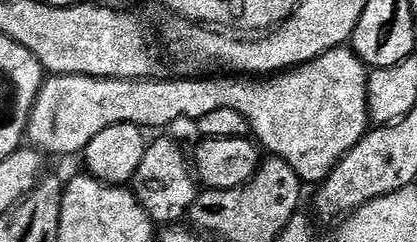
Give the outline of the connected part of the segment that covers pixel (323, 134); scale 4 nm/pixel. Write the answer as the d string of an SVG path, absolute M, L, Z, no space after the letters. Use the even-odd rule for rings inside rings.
M350 47L334 48L325 54L321 54L321 58L317 58L313 62L303 64L299 68L292 68L289 72L280 72L276 75L266 78L251 78L248 84L246 79L232 78L227 74L213 74L209 80L163 80L164 78L148 78L145 80L110 80L109 78L97 78L96 76L85 75L48 75L44 79L41 90L35 99L35 105L31 111L31 117L27 123L26 139L29 141L30 147L44 153L52 152L55 156L71 156L82 153L84 148L89 146L89 142L93 142L93 138L97 138L97 134L101 134L101 130L109 130L109 126L117 126L118 124L135 124L138 128L150 130L150 128L167 128L170 124L175 124L179 119L191 120L197 122L201 118L205 118L205 114L209 114L212 110L237 110L237 114L241 114L251 127L250 135L264 149L267 148L272 157L277 160L289 162L289 166L293 166L293 170L297 170L297 174L303 180L304 185L315 186L327 179L327 176L335 167L345 158L345 154L349 154L349 150L353 150L353 146L357 146L357 142L361 142L361 138L366 136L369 131L369 117L367 114L367 74L368 67L359 59Z

